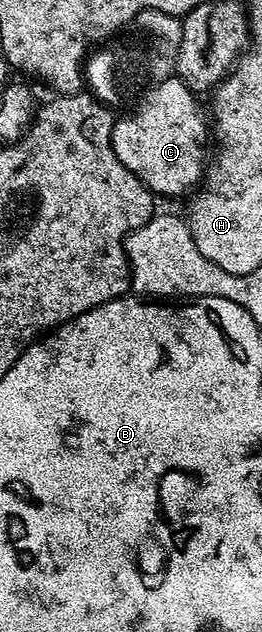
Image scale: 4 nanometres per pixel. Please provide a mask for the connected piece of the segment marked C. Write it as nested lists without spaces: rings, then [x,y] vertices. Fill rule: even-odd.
[[[170,76],[156,83],[140,99],[141,107],[134,114],[118,117],[113,123],[115,156],[154,195],[166,194],[169,198],[188,195],[202,181],[207,169],[205,141],[211,138],[211,122],[206,107],[204,110],[197,98],[180,78]]]

